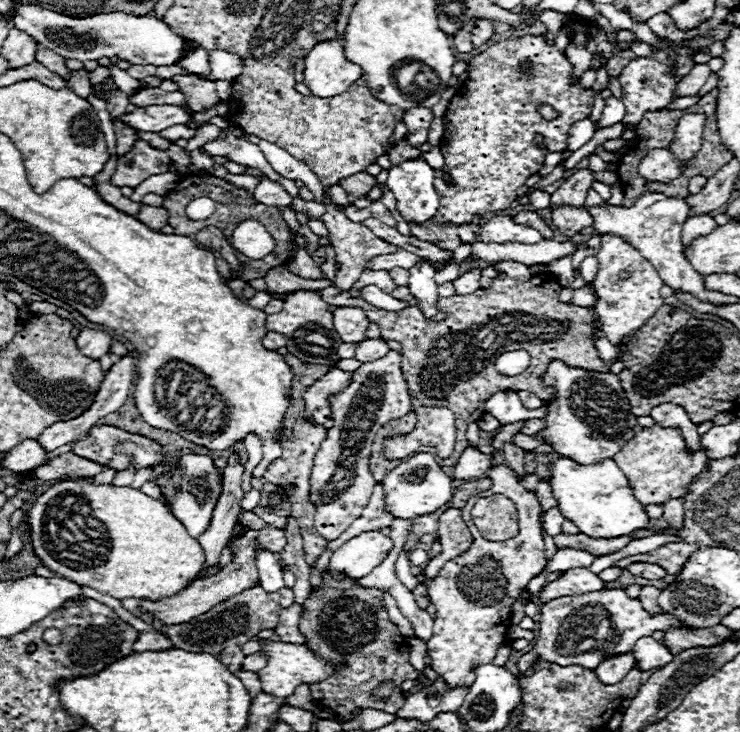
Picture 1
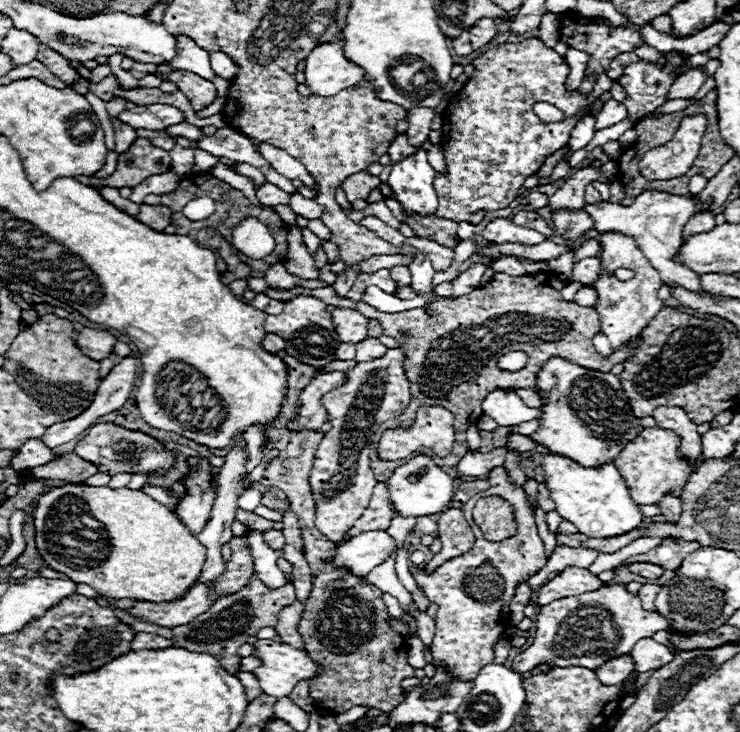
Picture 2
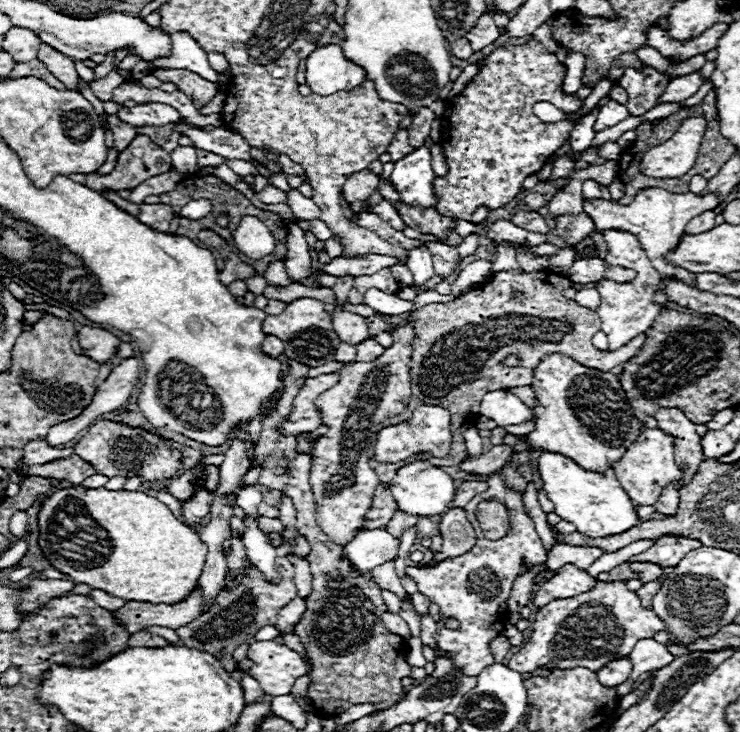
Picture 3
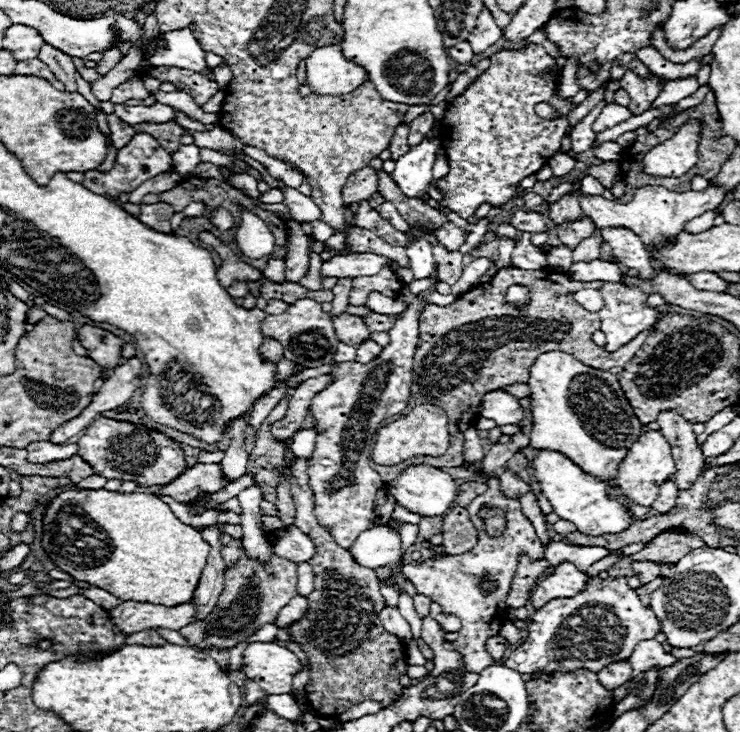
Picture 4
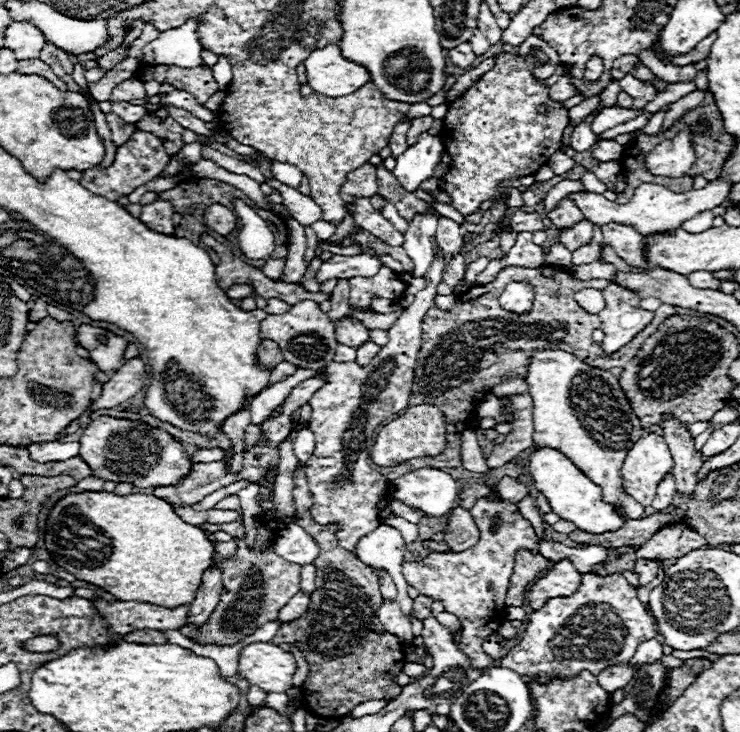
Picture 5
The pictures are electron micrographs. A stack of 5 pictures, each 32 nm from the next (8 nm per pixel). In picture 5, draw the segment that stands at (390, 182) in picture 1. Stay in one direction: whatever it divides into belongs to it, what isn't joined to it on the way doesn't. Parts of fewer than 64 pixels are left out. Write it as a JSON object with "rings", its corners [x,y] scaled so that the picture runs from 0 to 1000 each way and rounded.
{"rings":[[[570,180],[562,197],[551,199],[551,205],[535,216],[532,240],[543,249],[549,260],[559,262],[562,257],[568,257],[568,249],[573,243],[584,240],[584,232],[595,221],[597,208],[600,208],[600,197],[595,186]]]}

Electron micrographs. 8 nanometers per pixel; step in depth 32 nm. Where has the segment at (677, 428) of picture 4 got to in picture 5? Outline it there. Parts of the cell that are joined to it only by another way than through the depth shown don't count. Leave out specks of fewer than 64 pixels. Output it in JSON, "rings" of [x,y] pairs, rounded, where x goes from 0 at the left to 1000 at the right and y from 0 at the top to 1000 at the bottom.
{"rings":[[[903,571],[897,579],[897,598],[905,609],[911,626],[911,653],[916,675],[930,675],[941,669],[941,645],[949,637],[949,620],[938,617],[938,601],[932,598],[927,579]]]}

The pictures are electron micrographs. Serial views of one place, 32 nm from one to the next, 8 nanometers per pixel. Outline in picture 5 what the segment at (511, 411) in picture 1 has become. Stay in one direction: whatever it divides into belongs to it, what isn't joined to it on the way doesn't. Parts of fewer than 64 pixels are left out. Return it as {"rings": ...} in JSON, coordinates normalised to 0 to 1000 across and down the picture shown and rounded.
{"rings":[[[659,538],[659,541],[646,552],[643,566],[646,566],[646,568],[665,568],[665,571],[670,571],[673,577],[684,577],[684,571],[676,568],[676,555],[673,555],[676,546],[678,546],[678,544]]]}

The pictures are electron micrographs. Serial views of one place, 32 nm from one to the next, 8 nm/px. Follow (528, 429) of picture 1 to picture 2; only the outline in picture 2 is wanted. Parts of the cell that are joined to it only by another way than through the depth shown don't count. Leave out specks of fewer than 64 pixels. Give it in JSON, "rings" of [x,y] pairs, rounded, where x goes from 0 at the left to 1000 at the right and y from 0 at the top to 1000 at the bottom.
{"rings":[[[716,574],[716,577],[705,577],[705,579],[700,579],[700,582],[692,582],[689,585],[689,590],[692,593],[708,593],[708,596],[716,596],[722,587],[727,587],[727,574]]]}

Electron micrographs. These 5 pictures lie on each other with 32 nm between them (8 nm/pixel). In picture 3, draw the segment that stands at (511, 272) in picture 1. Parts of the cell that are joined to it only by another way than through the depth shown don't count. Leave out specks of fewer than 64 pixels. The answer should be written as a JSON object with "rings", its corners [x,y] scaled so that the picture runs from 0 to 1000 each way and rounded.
{"rings":[[[678,331],[673,336],[673,347],[670,347],[670,355],[665,358],[665,369],[673,372],[673,369],[705,369],[700,361],[697,361],[697,352],[695,352],[695,342],[686,336],[689,331]]]}

